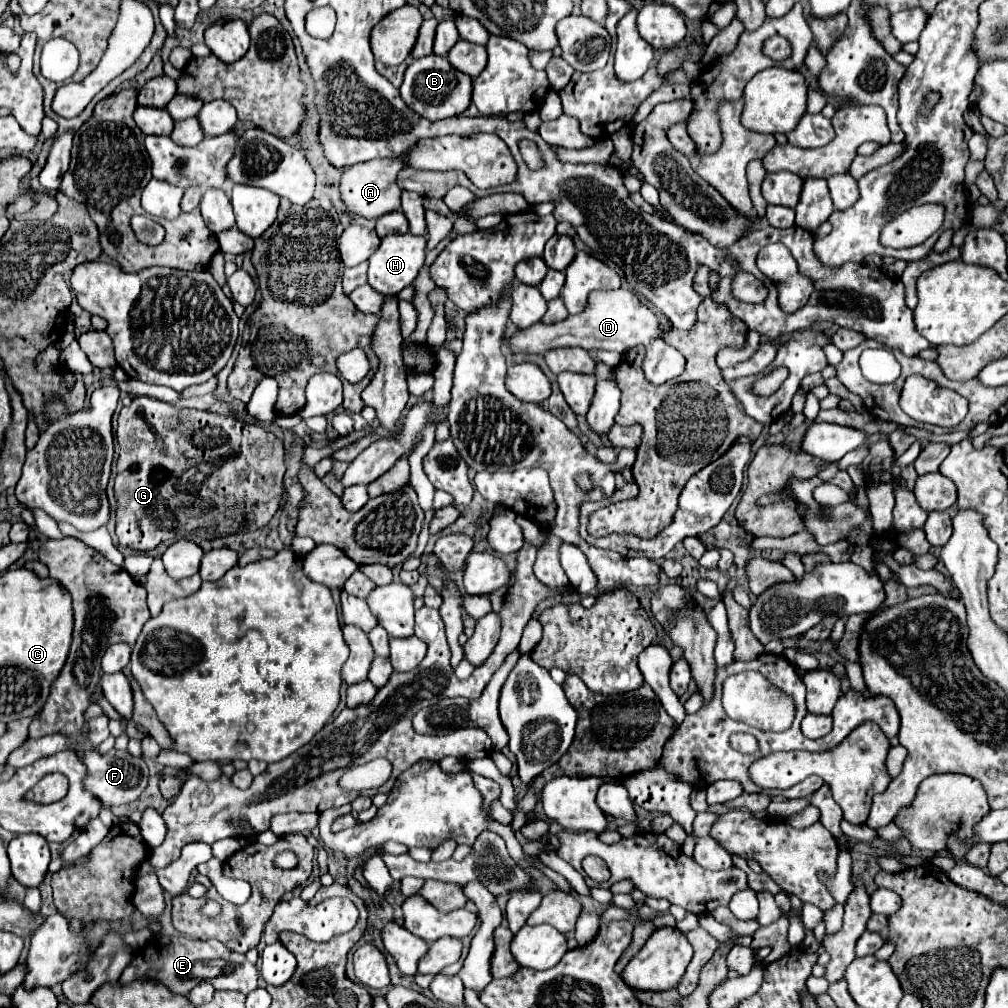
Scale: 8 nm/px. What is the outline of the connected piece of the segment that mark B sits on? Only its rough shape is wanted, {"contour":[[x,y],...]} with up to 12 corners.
{"contour":[[435,53],[413,59],[405,103],[429,121],[461,115],[473,79]]}

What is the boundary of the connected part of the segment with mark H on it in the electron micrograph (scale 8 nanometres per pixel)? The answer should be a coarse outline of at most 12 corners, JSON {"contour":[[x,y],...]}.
{"contour":[[383,237],[369,285],[383,295],[409,287],[425,263],[425,237]]}

